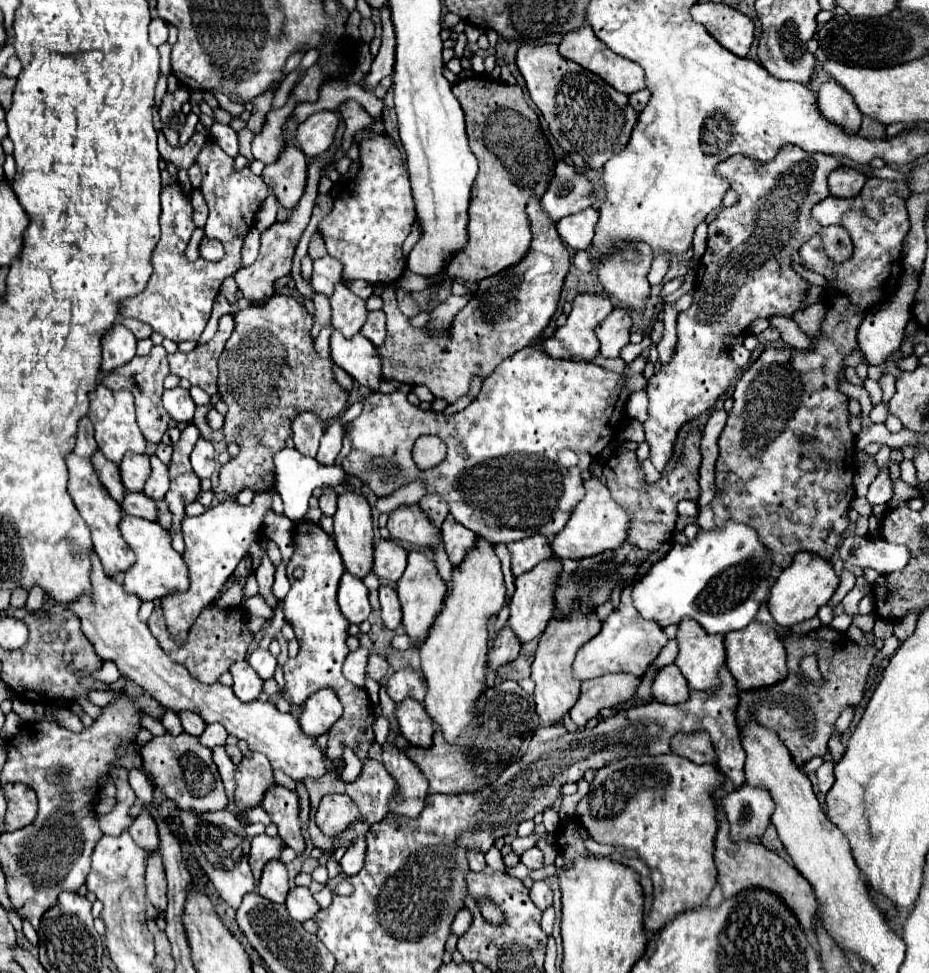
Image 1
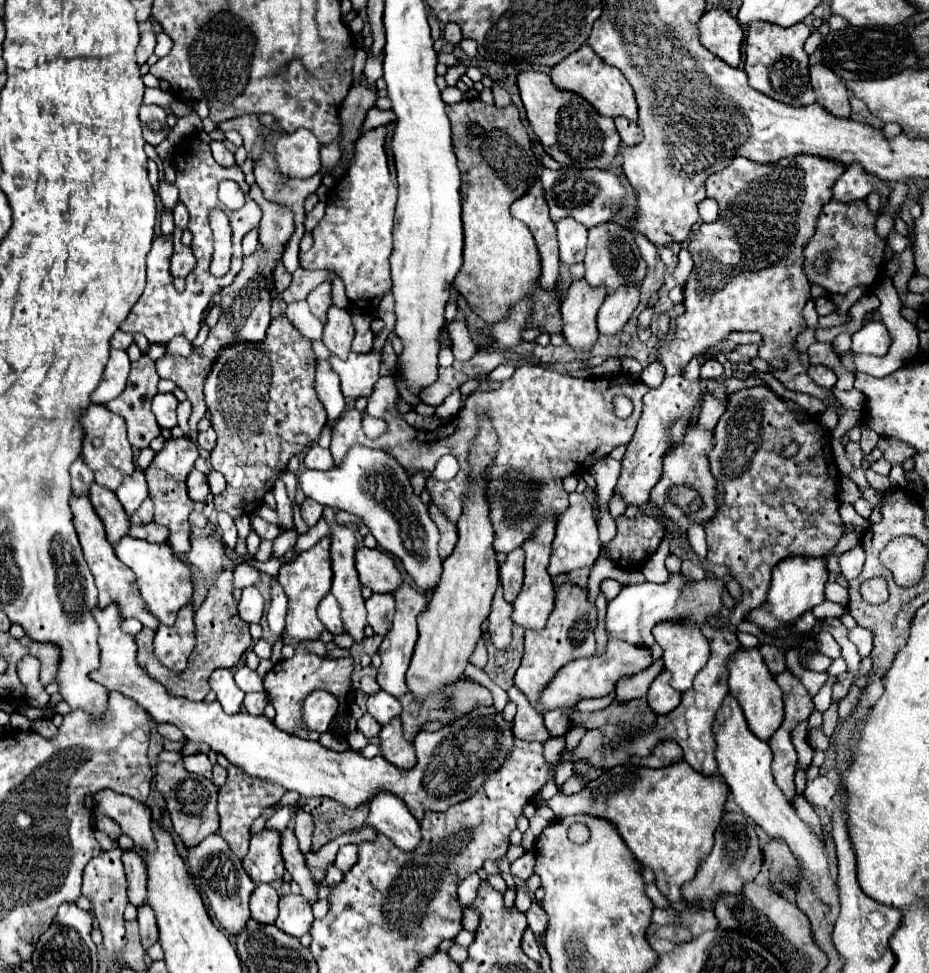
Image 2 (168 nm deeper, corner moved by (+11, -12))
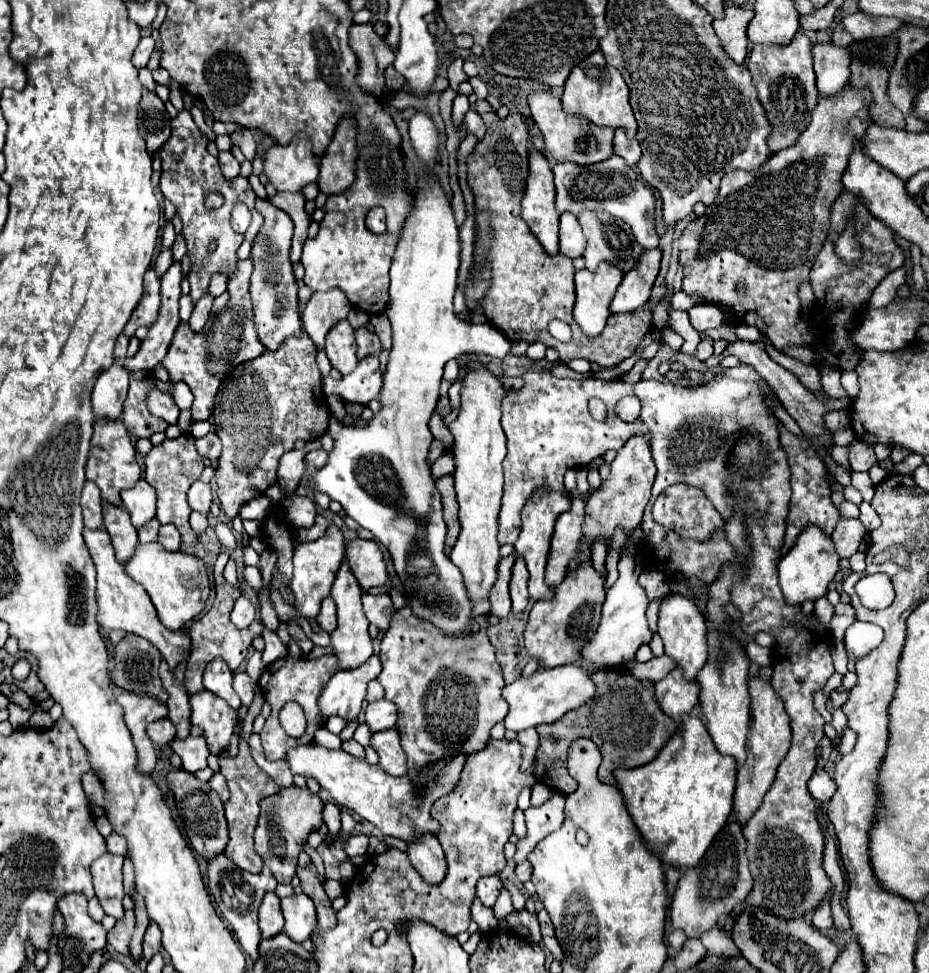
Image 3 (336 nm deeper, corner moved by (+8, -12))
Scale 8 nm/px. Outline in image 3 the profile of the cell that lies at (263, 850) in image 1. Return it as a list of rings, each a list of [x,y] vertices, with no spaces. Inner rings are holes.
[[[296,784],[260,800],[260,818],[254,832],[254,848],[262,856],[264,866],[270,868],[280,884],[290,884],[292,876],[296,874],[296,860],[302,846],[306,844],[310,832],[322,826],[322,808],[324,804],[318,794],[312,794],[308,788],[300,788]]]

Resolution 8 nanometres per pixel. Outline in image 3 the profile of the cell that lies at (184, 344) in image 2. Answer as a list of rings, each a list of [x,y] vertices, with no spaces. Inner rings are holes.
[[[181,295],[179,306],[179,315],[181,320],[188,322],[194,306],[190,295]]]

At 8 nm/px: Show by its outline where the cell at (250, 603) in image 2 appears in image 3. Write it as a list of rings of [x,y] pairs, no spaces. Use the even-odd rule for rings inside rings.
[[[240,596],[234,604],[234,610],[230,614],[230,620],[236,628],[248,628],[252,622],[254,622],[254,616],[256,616],[256,608],[254,604],[246,598],[246,596]]]

